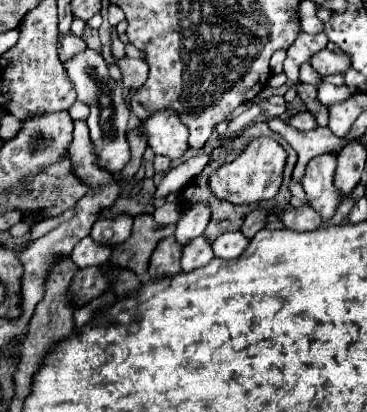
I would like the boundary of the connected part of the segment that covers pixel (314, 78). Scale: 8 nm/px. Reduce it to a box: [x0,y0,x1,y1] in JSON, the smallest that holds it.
[299,62,321,86]

